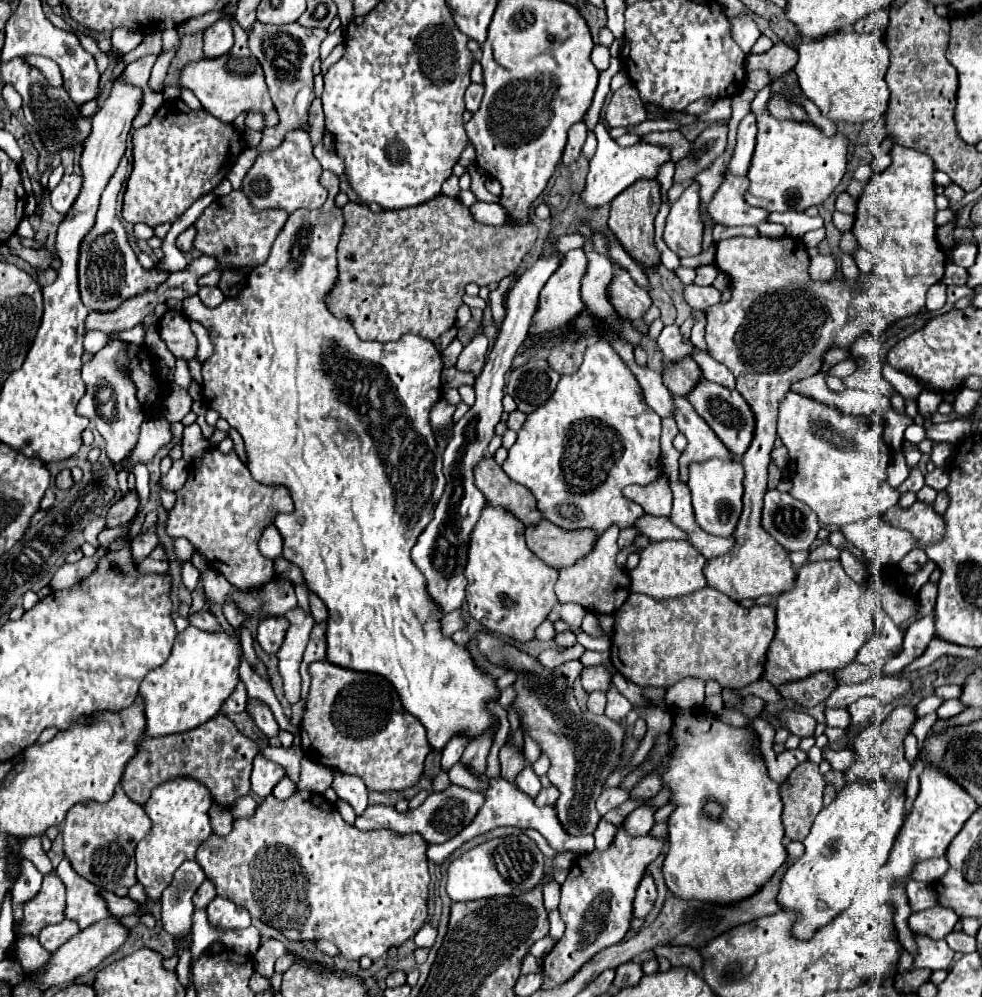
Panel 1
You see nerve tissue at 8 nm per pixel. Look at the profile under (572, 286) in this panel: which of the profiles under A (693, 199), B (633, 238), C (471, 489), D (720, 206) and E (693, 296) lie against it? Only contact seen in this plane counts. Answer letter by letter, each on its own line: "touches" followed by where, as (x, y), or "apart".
A: apart
B: apart
C: touches (540, 293)
D: apart
E: apart

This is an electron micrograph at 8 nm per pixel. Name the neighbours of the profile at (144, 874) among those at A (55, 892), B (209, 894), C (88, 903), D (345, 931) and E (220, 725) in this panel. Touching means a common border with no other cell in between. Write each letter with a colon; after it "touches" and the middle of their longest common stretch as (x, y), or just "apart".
A: apart
B: apart
C: apart
D: touches (200, 845)
E: touches (186, 776)

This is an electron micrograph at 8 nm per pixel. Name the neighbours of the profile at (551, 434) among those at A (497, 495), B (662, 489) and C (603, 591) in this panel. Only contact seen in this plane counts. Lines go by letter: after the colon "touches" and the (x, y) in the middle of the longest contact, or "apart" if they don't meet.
A: touches (526, 488)
B: touches (638, 484)
C: touches (610, 525)

